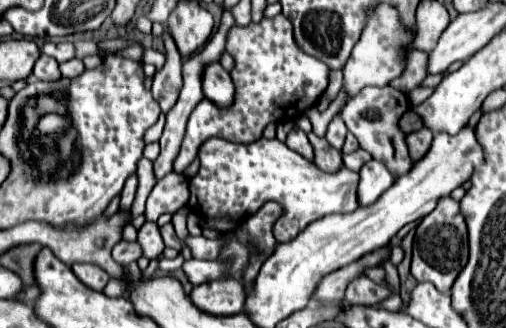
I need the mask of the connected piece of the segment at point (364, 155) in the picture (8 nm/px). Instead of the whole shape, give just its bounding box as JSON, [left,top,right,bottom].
[342,149,372,171]

